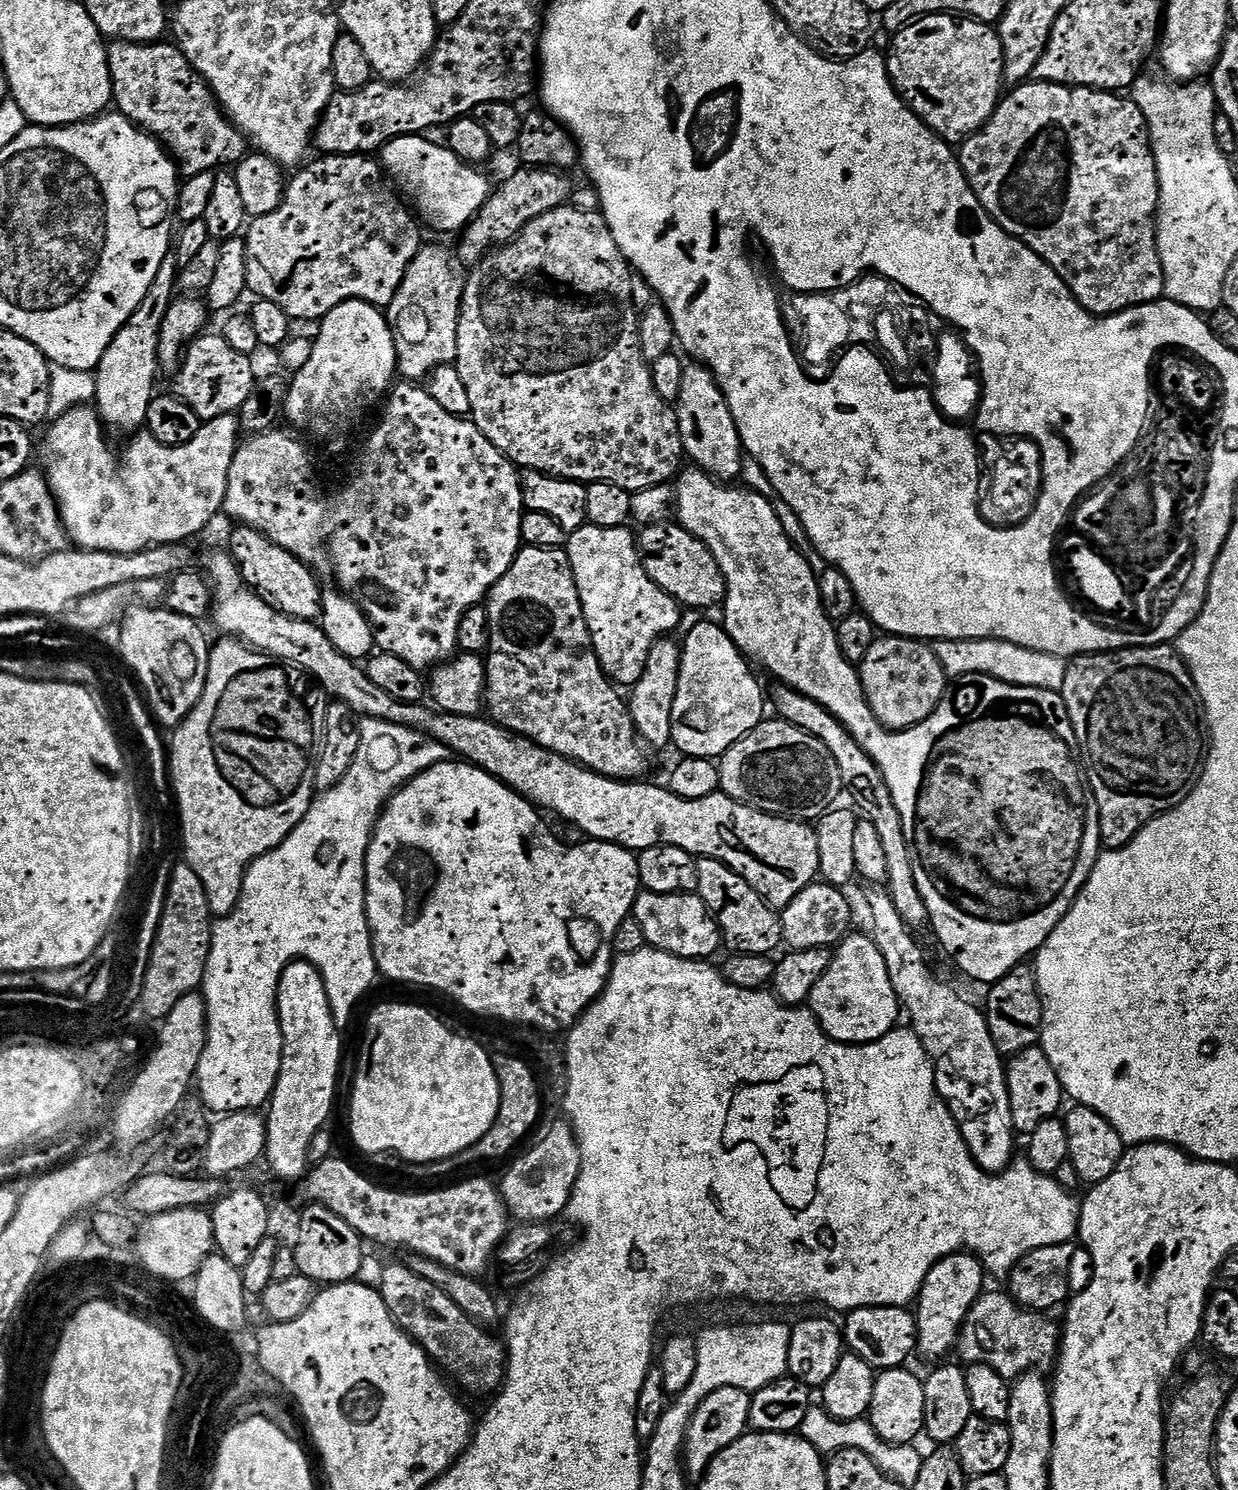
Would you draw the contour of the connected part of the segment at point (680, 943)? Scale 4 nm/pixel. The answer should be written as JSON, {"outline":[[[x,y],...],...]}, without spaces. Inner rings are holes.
{"outline":[[[642,890],[636,895],[631,919],[636,920],[637,926],[640,927],[640,932],[644,935],[643,943],[647,947],[657,948],[660,952],[669,952],[687,960],[707,961],[712,958],[708,956],[714,955],[718,950],[721,951],[720,928],[706,902],[702,902],[702,898],[696,892],[654,893]]]}

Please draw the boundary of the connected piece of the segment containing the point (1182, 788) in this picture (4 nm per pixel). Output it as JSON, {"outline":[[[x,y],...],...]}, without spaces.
{"outline":[[[1161,642],[1147,646],[1120,646],[1115,650],[1097,650],[1086,652],[1083,656],[1074,656],[1068,660],[1066,682],[1062,682],[1060,695],[1066,702],[1066,710],[1070,714],[1070,722],[1074,726],[1074,734],[1080,743],[1080,755],[1088,774],[1088,784],[1092,788],[1092,796],[1096,800],[1096,809],[1100,819],[1100,843],[1105,849],[1121,848],[1145,828],[1155,817],[1176,808],[1194,790],[1204,772],[1206,759],[1206,721],[1204,710],[1200,703],[1200,695],[1196,683],[1184,664],[1179,652],[1171,643]]]}

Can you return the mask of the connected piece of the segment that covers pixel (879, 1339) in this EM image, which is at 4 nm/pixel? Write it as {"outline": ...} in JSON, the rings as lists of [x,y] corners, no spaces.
{"outline":[[[870,1306],[847,1313],[842,1331],[847,1351],[853,1352],[862,1362],[876,1369],[877,1373],[905,1367],[911,1356],[917,1355],[918,1322],[915,1311],[905,1306]]]}

